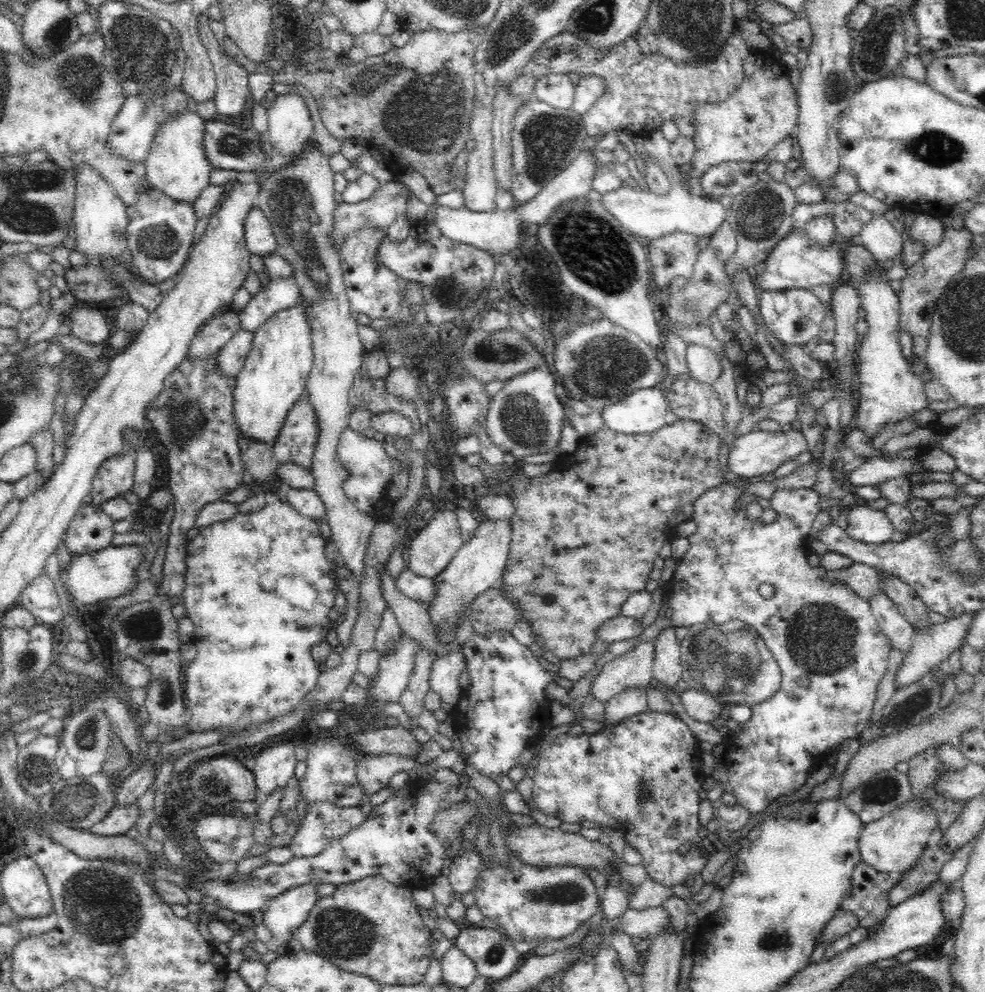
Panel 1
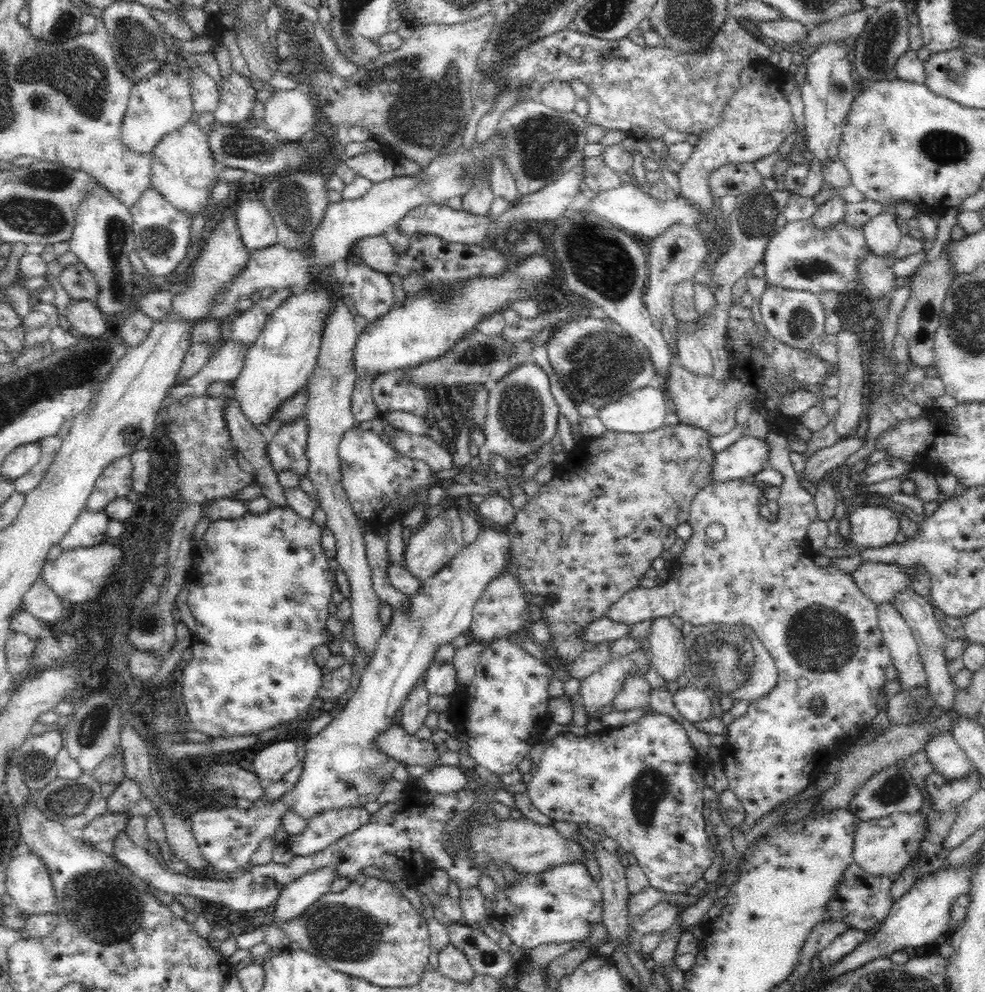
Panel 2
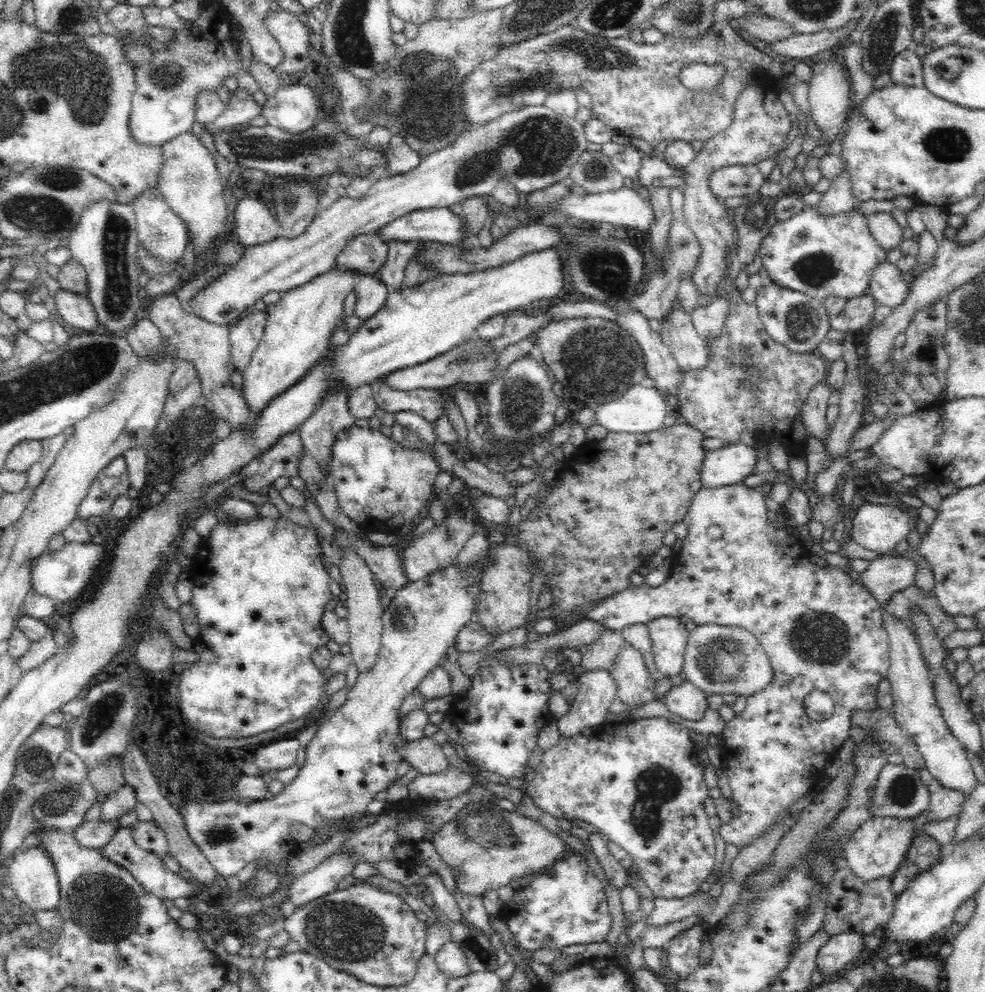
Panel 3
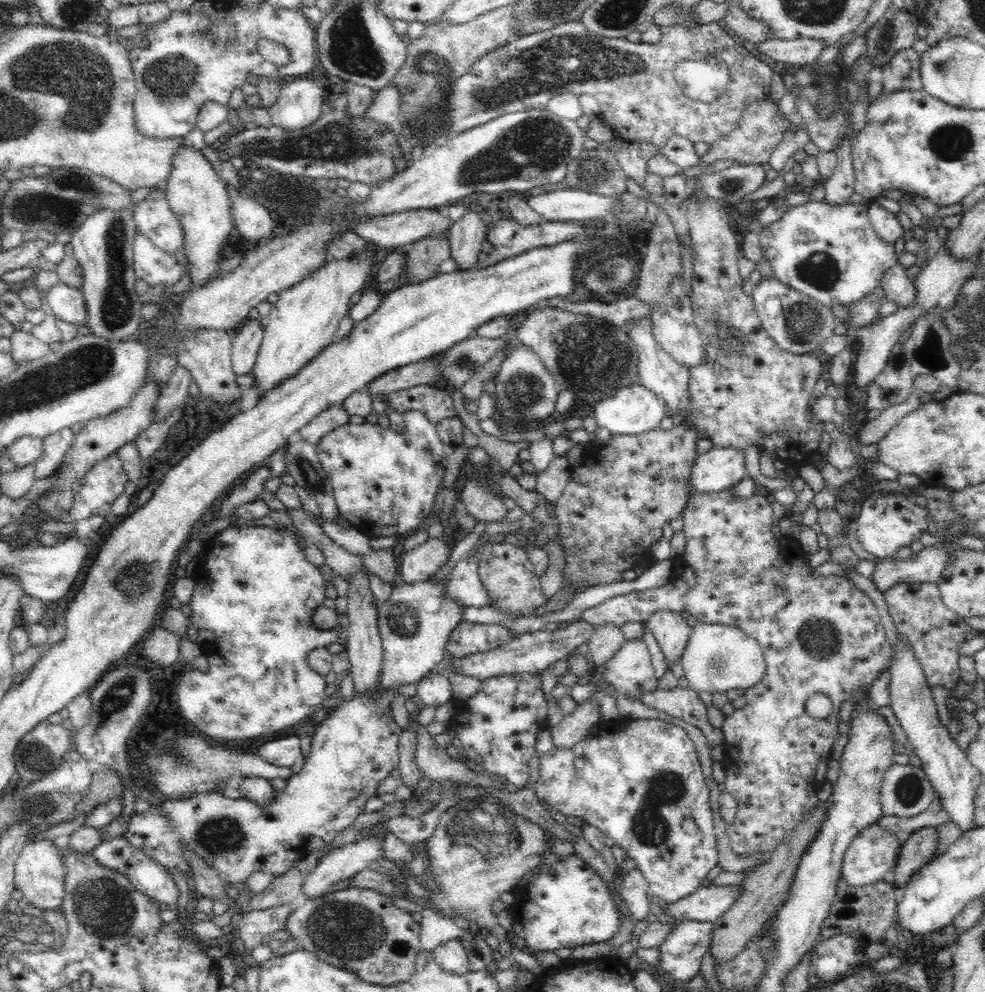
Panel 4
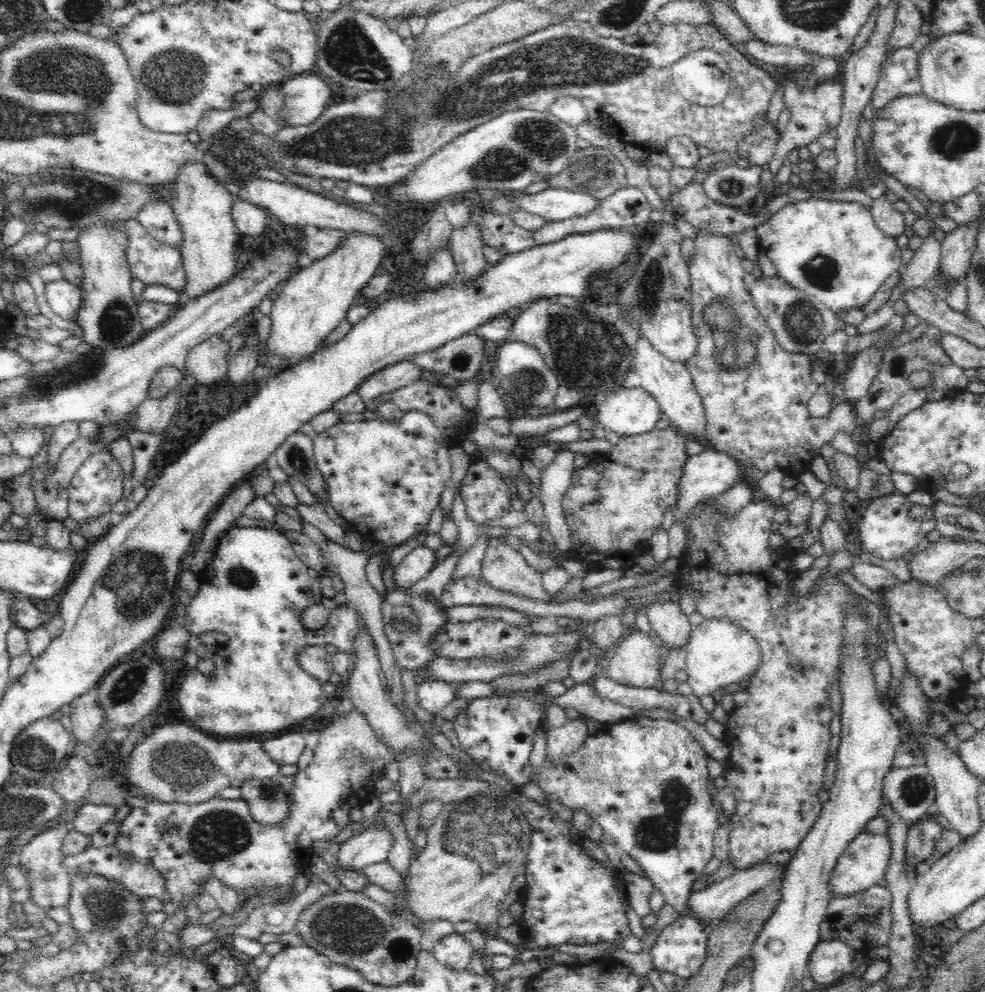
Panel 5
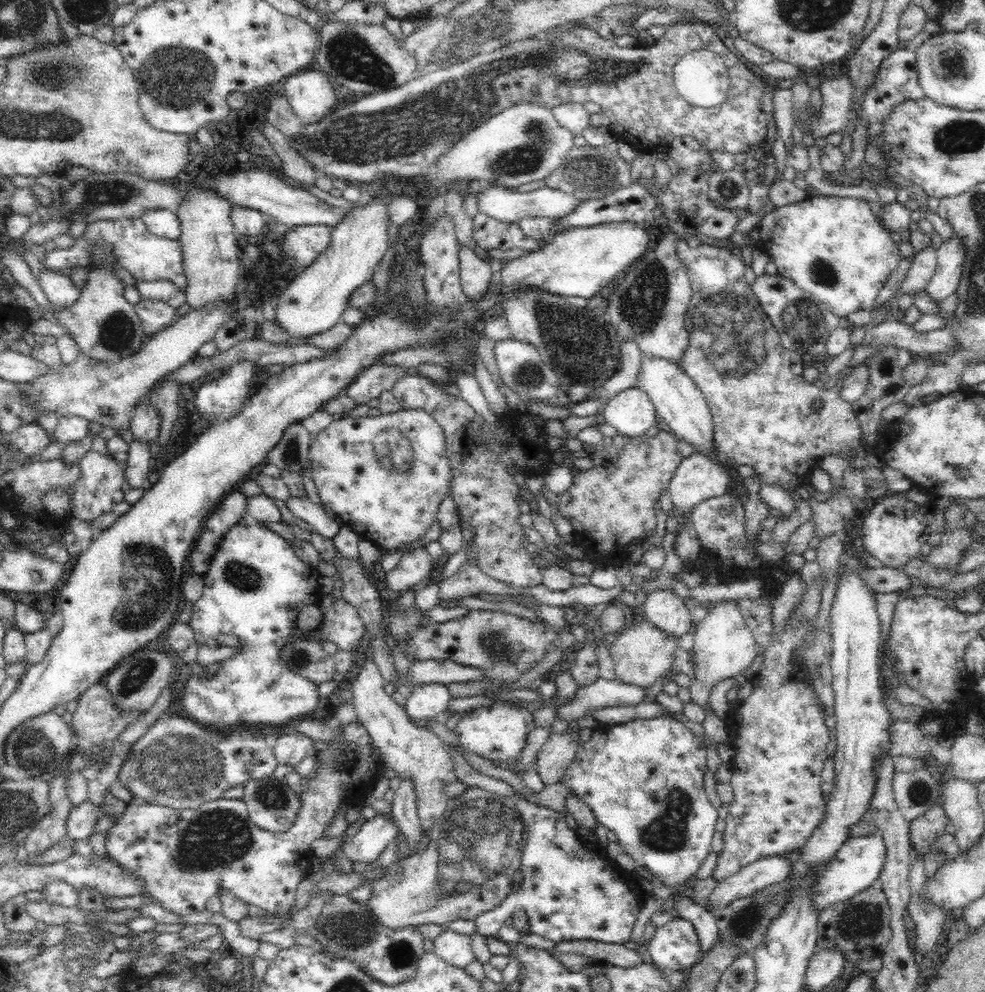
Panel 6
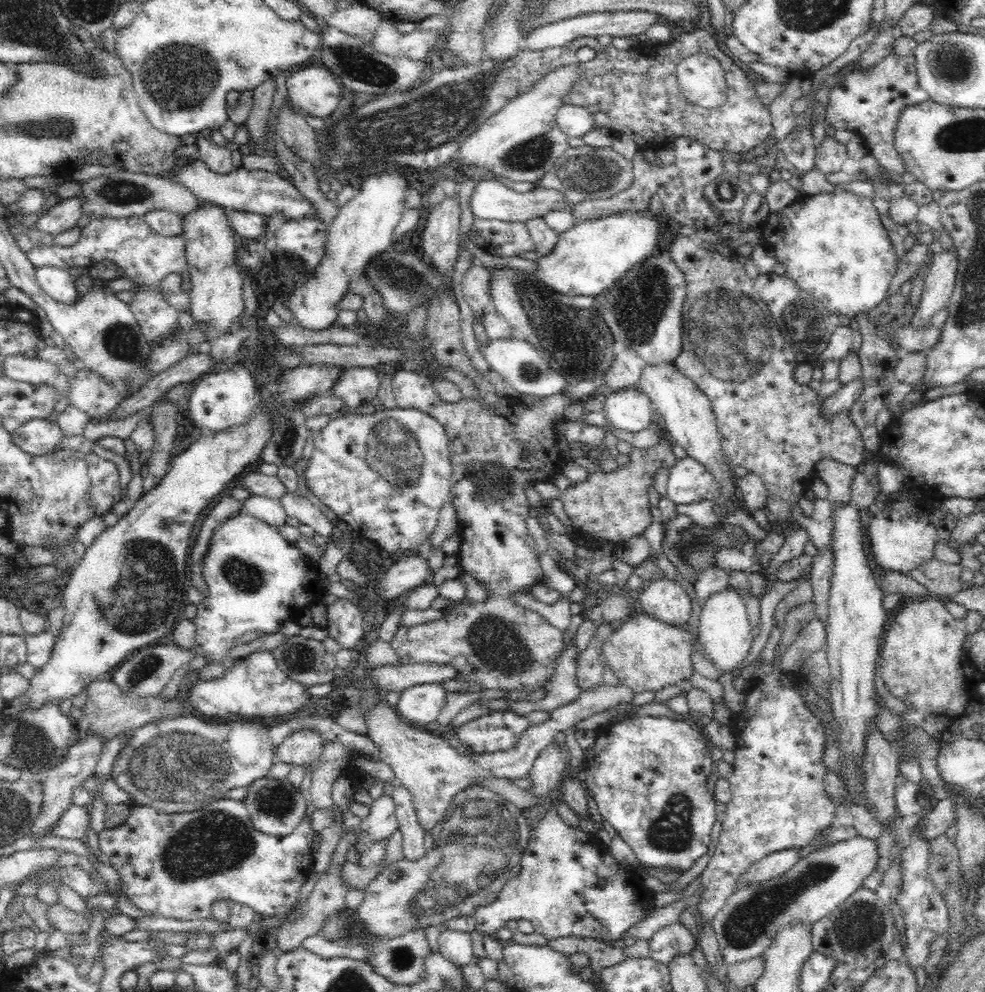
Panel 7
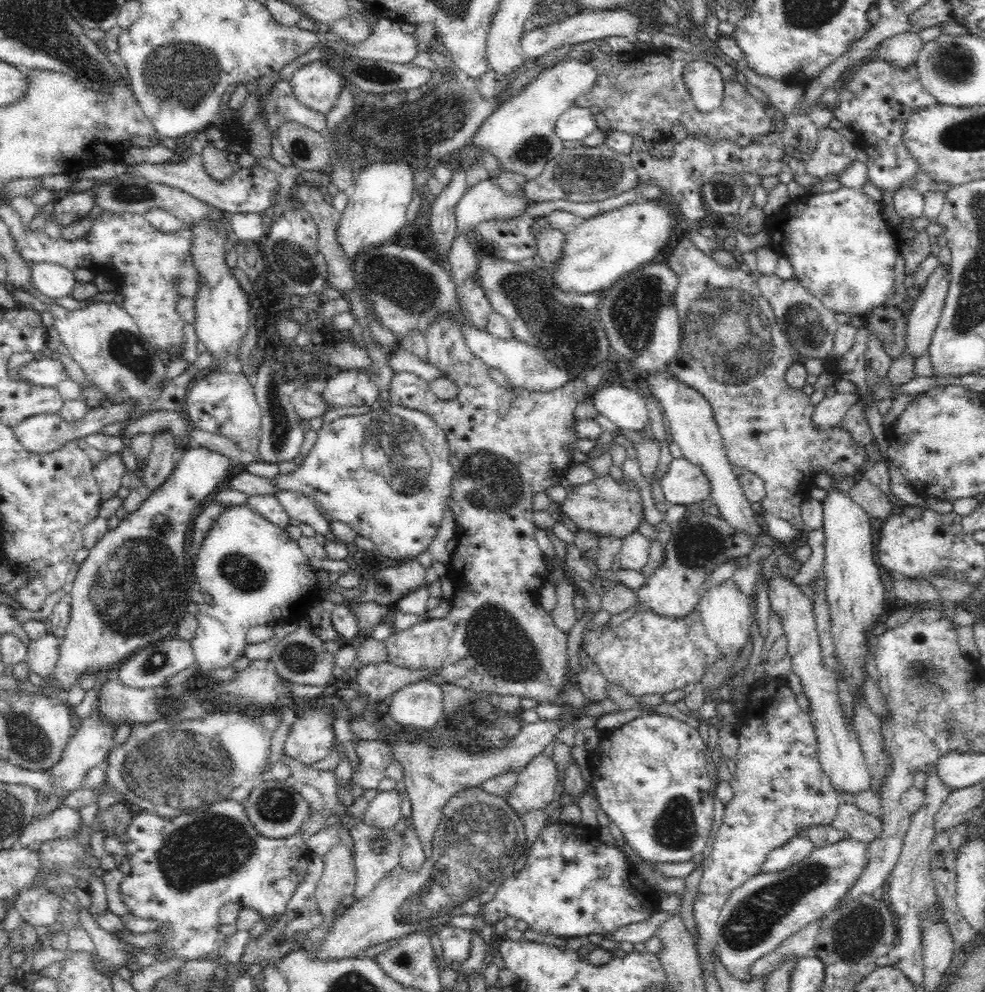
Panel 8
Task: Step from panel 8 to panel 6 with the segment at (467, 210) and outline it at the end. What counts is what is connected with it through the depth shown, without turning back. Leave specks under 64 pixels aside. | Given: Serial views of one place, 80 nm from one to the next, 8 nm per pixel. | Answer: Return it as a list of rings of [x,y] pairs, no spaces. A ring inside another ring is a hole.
[[[489,184],[488,187],[476,193],[476,198],[478,212],[509,223],[517,223],[522,218],[562,218],[572,212],[574,206],[578,206],[581,202],[572,195],[546,185],[532,191],[518,192],[497,184]]]

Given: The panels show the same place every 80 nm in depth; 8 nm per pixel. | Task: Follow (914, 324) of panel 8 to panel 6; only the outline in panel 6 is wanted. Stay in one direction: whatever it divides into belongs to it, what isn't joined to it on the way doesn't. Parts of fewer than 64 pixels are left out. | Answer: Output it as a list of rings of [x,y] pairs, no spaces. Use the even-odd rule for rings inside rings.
[[[956,237],[948,239],[937,249],[937,266],[924,289],[931,302],[941,304],[956,293],[964,262],[964,245],[960,245],[960,239]]]

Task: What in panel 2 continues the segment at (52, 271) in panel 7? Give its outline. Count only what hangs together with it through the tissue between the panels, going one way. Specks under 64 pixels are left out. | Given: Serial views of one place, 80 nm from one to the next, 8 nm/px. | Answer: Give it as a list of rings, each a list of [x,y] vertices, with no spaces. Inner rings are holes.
[[[70,298],[64,315],[72,325],[72,331],[76,335],[99,338],[111,332],[107,326],[105,316],[88,300],[76,300]]]

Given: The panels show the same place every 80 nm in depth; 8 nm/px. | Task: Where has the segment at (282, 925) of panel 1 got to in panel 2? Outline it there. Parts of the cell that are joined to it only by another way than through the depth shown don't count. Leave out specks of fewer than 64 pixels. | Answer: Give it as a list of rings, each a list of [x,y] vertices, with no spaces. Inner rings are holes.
[[[333,866],[322,867],[284,886],[282,893],[272,906],[275,924],[282,928],[284,922],[302,914],[310,904],[330,892],[332,883],[338,878],[338,871]]]

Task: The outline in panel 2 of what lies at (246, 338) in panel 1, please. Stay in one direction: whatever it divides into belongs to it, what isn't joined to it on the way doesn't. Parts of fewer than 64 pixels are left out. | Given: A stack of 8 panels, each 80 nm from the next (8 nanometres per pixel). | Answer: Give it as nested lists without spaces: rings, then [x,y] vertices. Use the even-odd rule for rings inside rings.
[[[226,341],[222,350],[208,361],[202,368],[182,384],[174,384],[168,396],[173,402],[182,402],[186,398],[200,398],[204,396],[207,386],[217,380],[235,380],[243,368],[246,353],[249,348],[243,344],[234,344]]]

